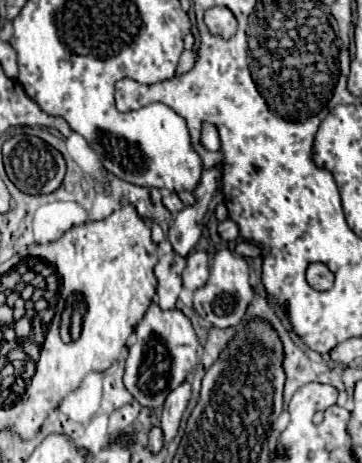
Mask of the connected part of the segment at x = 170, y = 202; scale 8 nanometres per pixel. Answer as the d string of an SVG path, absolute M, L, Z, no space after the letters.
M165 193L165 195L163 195L163 205L165 205L173 215L183 209L183 203L181 203L181 199L179 199L175 193Z

